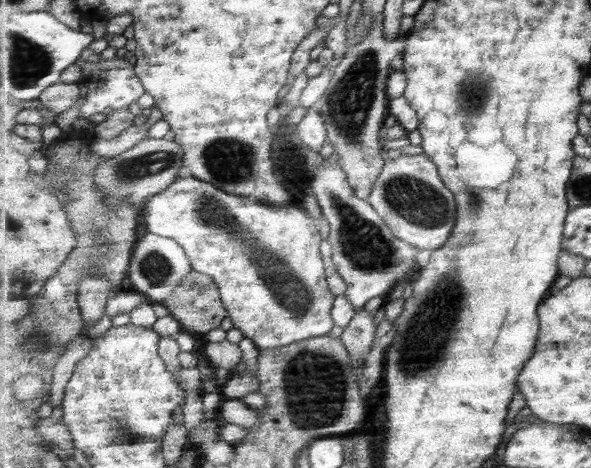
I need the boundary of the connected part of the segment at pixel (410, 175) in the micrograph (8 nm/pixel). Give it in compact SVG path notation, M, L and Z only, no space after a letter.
M403 153L398 158L389 159L369 201L399 239L419 247L421 251L441 249L452 237L458 222L456 195L445 183L437 163L425 153Z

